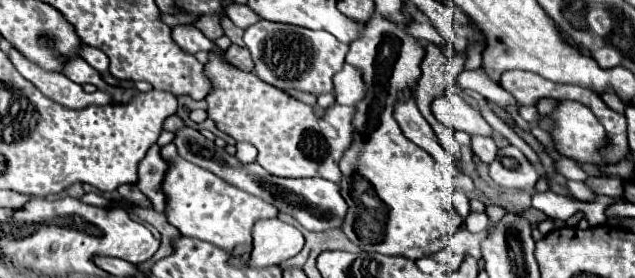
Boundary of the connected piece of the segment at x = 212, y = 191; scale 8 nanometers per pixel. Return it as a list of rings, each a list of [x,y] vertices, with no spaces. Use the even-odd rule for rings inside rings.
[[[175,143],[161,147],[161,157],[167,163],[167,173],[161,183],[161,191],[167,199],[167,221],[175,225],[181,235],[209,241],[215,247],[233,253],[237,245],[251,245],[253,223],[259,219],[277,217],[279,211],[271,203],[265,203],[229,183],[179,157]]]

